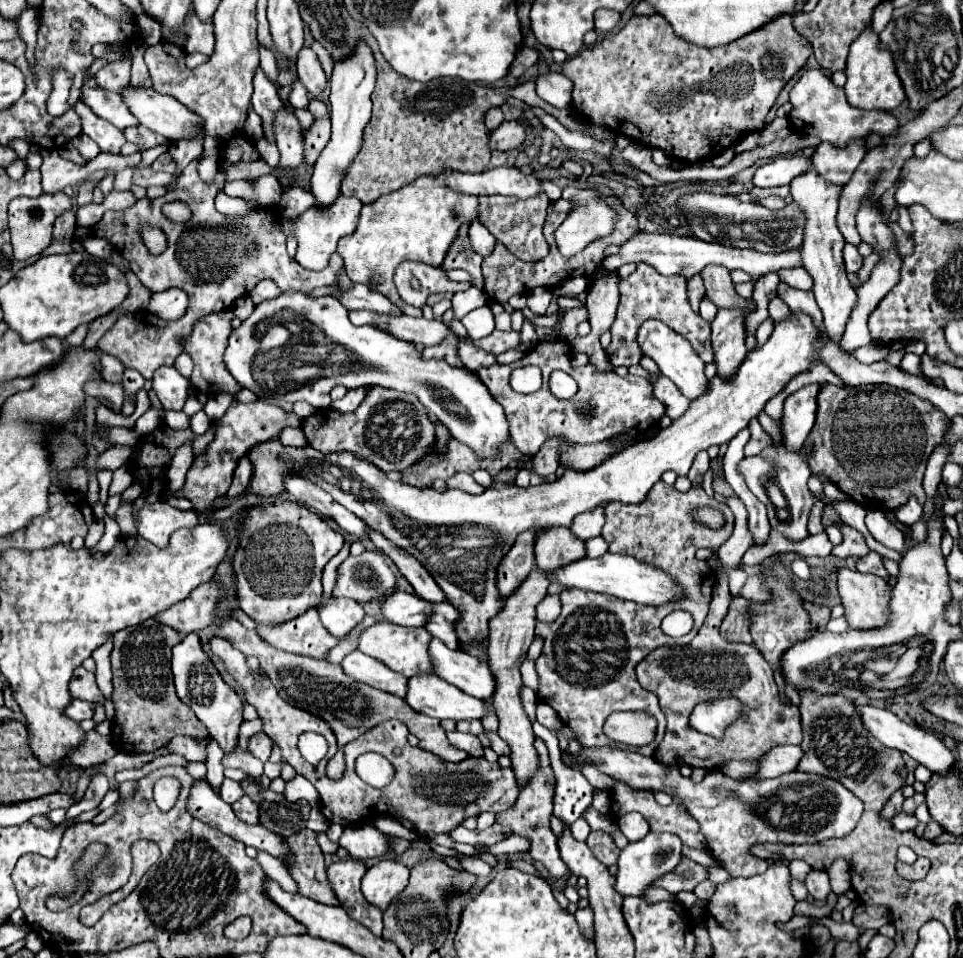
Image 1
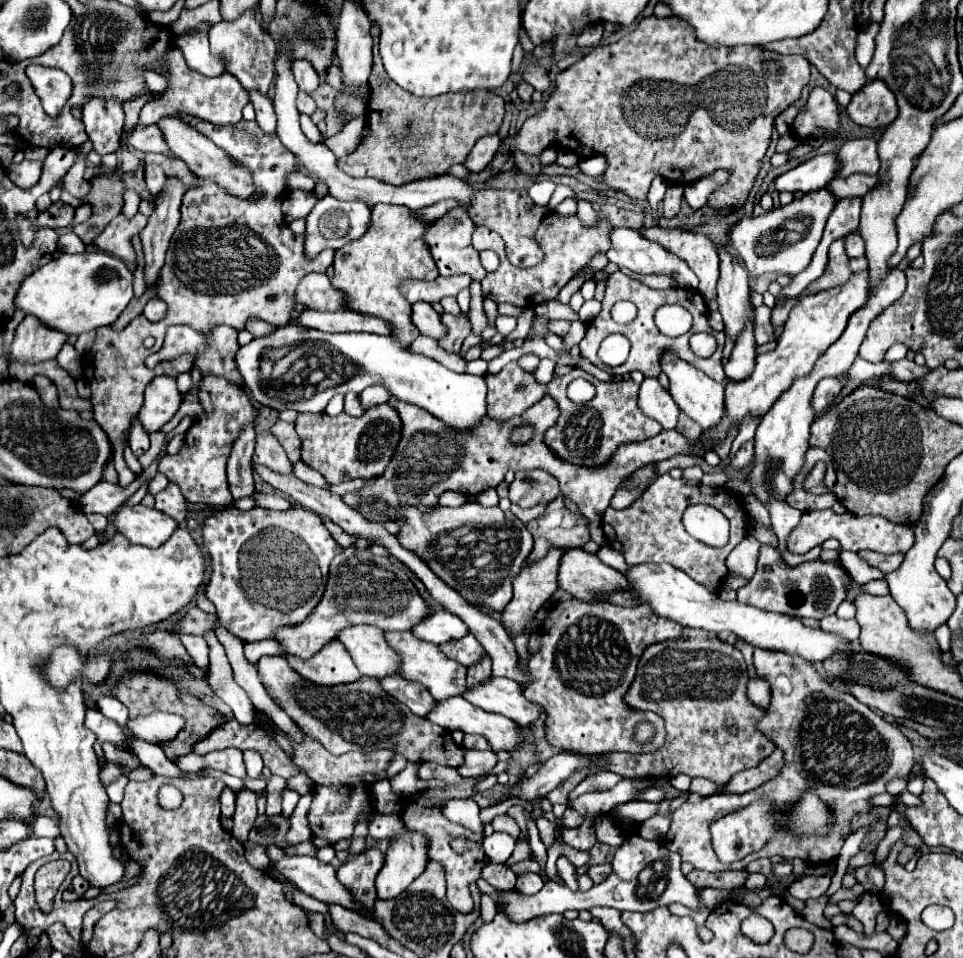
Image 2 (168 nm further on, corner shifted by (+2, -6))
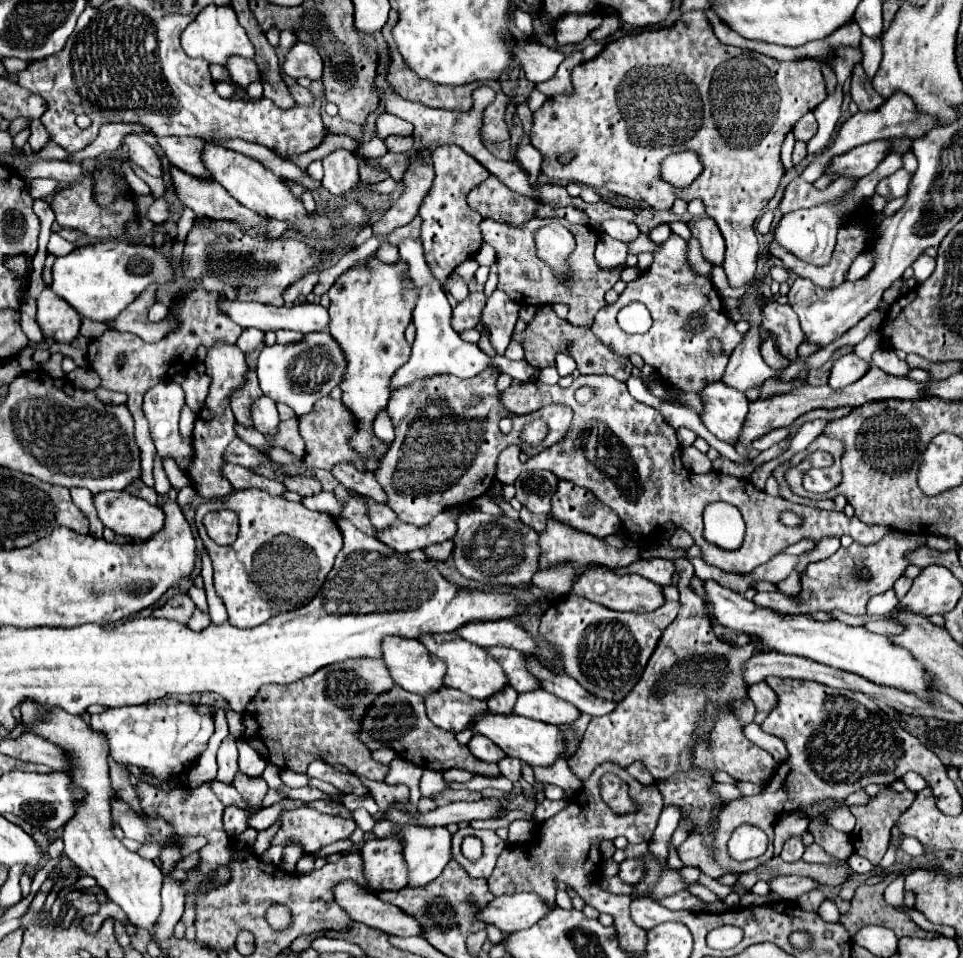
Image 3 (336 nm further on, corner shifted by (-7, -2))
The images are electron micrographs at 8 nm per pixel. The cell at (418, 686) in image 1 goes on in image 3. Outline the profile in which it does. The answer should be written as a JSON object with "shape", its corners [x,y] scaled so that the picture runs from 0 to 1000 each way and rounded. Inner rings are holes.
{"shape":[[[507,743],[494,752],[490,762],[509,770],[528,789],[534,789],[548,800],[573,800],[588,785],[588,770],[586,770],[584,762],[579,762],[573,756],[565,756],[565,754],[550,752],[550,749],[536,747],[536,745],[534,747],[517,747],[517,745]]]}

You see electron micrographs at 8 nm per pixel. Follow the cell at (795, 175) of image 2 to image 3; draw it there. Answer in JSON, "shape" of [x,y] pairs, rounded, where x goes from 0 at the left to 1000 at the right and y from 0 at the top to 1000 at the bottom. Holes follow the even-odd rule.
{"shape":[[[910,146],[910,148],[901,148],[895,150],[874,163],[868,163],[864,167],[864,171],[858,175],[858,182],[866,182],[870,180],[872,184],[889,184],[895,186],[899,182],[903,182],[916,167],[918,163],[922,163],[926,157],[926,150],[922,146]]]}

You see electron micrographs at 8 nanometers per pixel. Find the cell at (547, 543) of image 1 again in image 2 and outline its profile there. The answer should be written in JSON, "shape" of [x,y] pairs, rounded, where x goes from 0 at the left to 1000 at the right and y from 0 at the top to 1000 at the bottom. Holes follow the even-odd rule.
{"shape":[[[587,572],[580,585],[578,608],[580,614],[605,628],[614,628],[620,618],[639,618],[651,612],[645,597],[628,591],[618,578],[605,572]]]}

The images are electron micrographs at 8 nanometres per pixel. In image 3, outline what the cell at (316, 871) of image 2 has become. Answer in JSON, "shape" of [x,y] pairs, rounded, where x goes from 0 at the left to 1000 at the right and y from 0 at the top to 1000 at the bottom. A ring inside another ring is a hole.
{"shape":[[[355,921],[347,927],[349,942],[374,965],[380,965],[384,969],[397,971],[405,977],[438,977],[440,969],[430,960],[426,954],[417,952],[413,946],[397,942],[393,935],[372,927],[368,921]]]}

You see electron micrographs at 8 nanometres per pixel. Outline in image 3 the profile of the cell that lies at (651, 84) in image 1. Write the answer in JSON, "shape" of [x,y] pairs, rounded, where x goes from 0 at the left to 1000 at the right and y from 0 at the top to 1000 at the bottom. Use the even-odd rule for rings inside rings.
{"shape":[[[723,10],[723,13],[712,13],[708,17],[708,21],[704,25],[700,25],[698,29],[687,29],[687,31],[669,31],[665,35],[652,35],[652,38],[646,38],[638,44],[633,44],[619,61],[611,63],[611,65],[604,65],[596,71],[594,75],[594,86],[596,86],[596,98],[594,100],[575,100],[575,102],[569,102],[557,117],[555,117],[555,123],[552,123],[552,136],[550,136],[550,148],[557,157],[561,157],[561,161],[565,163],[565,169],[563,169],[563,182],[567,182],[569,186],[577,186],[577,188],[598,188],[598,190],[604,190],[606,194],[613,194],[613,196],[629,196],[631,200],[636,203],[642,203],[642,205],[650,205],[650,207],[656,207],[656,209],[665,209],[665,211],[671,211],[675,217],[679,219],[696,219],[700,209],[704,209],[708,205],[708,209],[717,211],[721,207],[727,207],[733,215],[733,223],[737,228],[744,230],[746,238],[750,240],[750,246],[754,251],[754,267],[752,267],[752,284],[756,288],[756,294],[758,299],[766,301],[766,299],[773,299],[775,294],[779,294],[783,290],[783,284],[785,284],[785,265],[787,265],[787,248],[785,248],[785,242],[783,242],[783,232],[787,230],[787,225],[791,225],[791,219],[793,215],[798,213],[798,209],[804,207],[808,194],[810,194],[810,188],[814,184],[814,173],[810,169],[810,152],[814,148],[814,142],[825,134],[825,129],[837,119],[837,117],[843,117],[849,109],[856,106],[856,102],[860,100],[858,98],[858,86],[854,81],[854,75],[852,75],[852,69],[847,63],[827,63],[827,65],[808,65],[804,61],[798,61],[793,56],[787,56],[787,54],[781,54],[781,52],[773,52],[773,50],[764,50],[764,48],[752,48],[739,33],[739,27],[737,23],[733,21],[731,13],[729,10]],[[752,67],[752,75],[744,75],[748,69]],[[667,69],[679,69],[679,71],[698,71],[698,73],[667,73]],[[656,73],[667,73],[667,75],[656,75]],[[590,157],[596,157],[598,159],[598,165],[594,167],[594,171],[590,173],[584,173],[579,169],[579,163],[590,159]],[[708,157],[719,157],[727,163],[729,171],[731,171],[731,180],[710,198],[704,198],[692,190],[687,190],[685,186],[685,169],[700,161],[700,159],[708,159]]]}

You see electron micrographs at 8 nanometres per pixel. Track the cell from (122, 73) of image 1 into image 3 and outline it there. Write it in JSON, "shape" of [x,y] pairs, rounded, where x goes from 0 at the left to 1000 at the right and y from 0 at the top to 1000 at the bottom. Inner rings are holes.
{"shape":[[[135,140],[129,144],[129,150],[133,152],[135,167],[139,167],[147,177],[152,177],[156,184],[162,184],[162,186],[170,184],[170,175],[168,175],[164,161],[147,142]]]}

